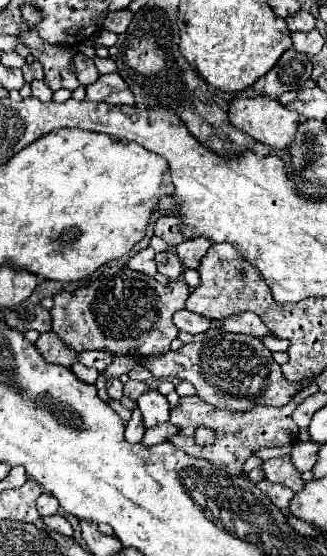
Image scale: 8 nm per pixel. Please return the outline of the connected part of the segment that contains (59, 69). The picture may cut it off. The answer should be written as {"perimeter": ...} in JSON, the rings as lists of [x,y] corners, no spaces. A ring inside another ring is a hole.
{"perimeter":[[[34,28],[20,33],[19,39],[20,43],[29,48],[30,54],[36,57],[36,61],[42,63],[46,73],[44,81],[52,91],[56,89],[74,91],[78,87],[76,75],[68,69],[68,65],[72,63],[72,55],[68,53],[66,46],[46,43]]]}

